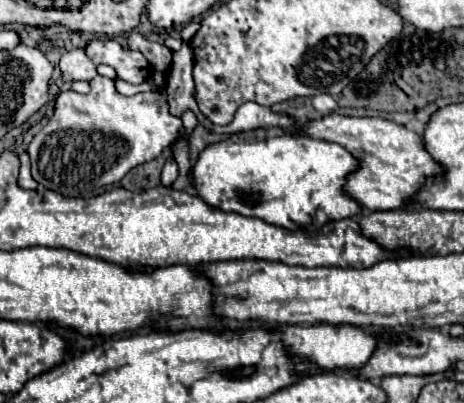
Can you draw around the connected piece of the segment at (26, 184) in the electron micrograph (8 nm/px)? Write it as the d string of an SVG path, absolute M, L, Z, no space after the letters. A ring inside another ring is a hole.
M20 152L18 154L18 160L20 160L20 174L18 174L18 186L24 188L24 190L34 190L36 188L36 182L34 178L30 176L30 158L26 152Z

